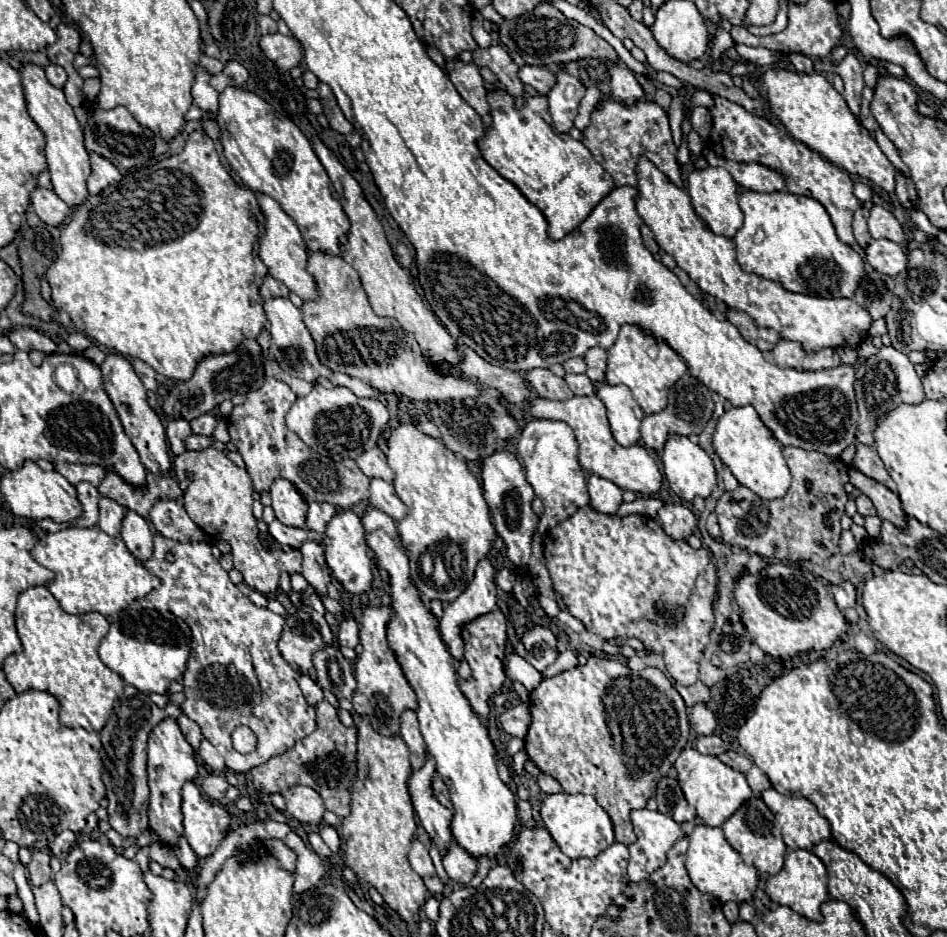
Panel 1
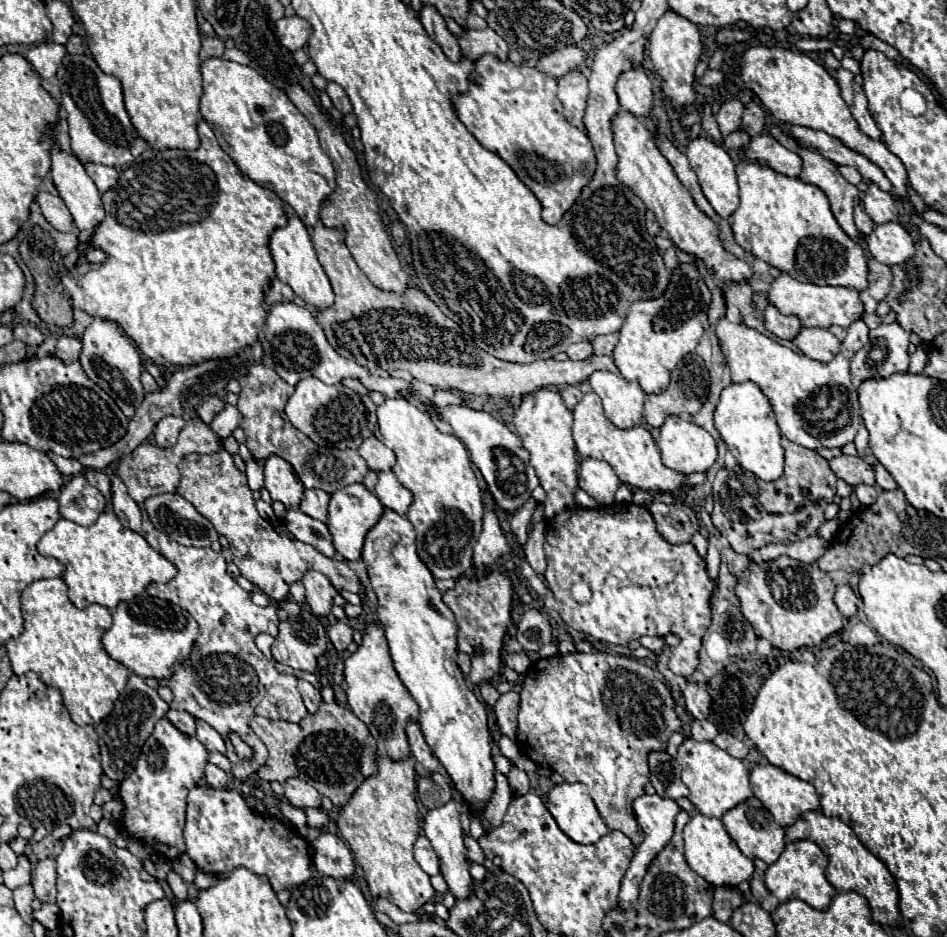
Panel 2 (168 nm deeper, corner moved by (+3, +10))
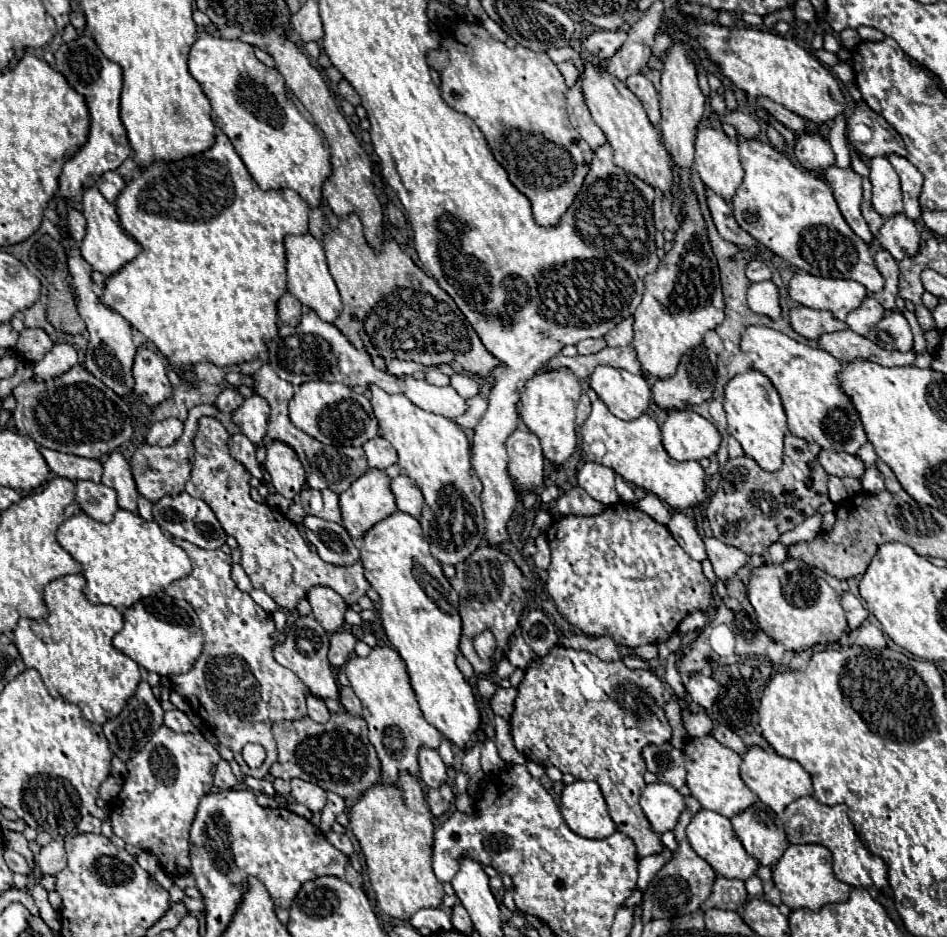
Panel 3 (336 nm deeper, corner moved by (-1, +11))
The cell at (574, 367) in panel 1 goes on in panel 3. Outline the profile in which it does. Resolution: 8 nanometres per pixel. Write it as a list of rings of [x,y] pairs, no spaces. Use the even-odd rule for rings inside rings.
[[[601,337],[601,339],[585,339],[585,341],[579,341],[579,343],[577,343],[577,351],[579,351],[581,355],[597,353],[597,351],[603,349],[603,347],[607,347],[607,343],[605,343],[603,337]]]

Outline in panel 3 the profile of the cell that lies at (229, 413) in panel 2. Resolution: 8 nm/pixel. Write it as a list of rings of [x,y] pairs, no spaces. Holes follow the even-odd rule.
[[[257,393],[251,395],[233,413],[233,421],[239,425],[241,433],[245,433],[245,437],[253,445],[263,445],[263,437],[267,433],[267,421],[269,421],[269,403]]]

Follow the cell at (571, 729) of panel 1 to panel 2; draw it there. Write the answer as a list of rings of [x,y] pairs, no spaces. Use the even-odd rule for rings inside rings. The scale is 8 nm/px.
[[[573,652],[541,658],[525,674],[517,720],[517,746],[521,754],[541,768],[559,772],[565,782],[589,786],[591,798],[609,830],[621,830],[633,844],[643,840],[631,804],[643,794],[651,776],[647,756],[653,750],[665,750],[669,736],[683,730],[683,720],[675,712],[675,700],[653,668],[635,658],[609,652]],[[611,672],[621,674],[617,678],[631,678],[631,692],[637,694],[637,710],[645,710],[645,720],[649,720],[653,710],[653,736],[649,736],[649,726],[641,734],[623,732],[619,717],[614,711],[605,710],[601,694]]]

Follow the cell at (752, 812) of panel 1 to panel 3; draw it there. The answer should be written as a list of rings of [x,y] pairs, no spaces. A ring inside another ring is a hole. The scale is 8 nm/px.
[[[761,801],[731,817],[731,823],[745,851],[761,865],[775,865],[789,847],[783,827],[775,821],[775,815]]]

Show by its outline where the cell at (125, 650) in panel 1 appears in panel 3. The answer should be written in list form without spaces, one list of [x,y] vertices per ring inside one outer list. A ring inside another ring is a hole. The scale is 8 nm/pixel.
[[[157,593],[125,609],[123,617],[125,625],[113,637],[113,645],[147,671],[159,673],[161,677],[187,673],[201,655],[203,633],[197,613],[187,601],[177,601],[167,593]]]

